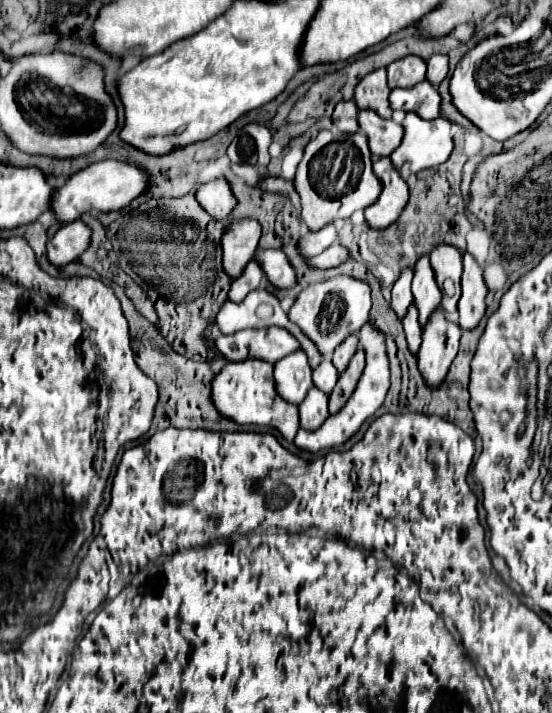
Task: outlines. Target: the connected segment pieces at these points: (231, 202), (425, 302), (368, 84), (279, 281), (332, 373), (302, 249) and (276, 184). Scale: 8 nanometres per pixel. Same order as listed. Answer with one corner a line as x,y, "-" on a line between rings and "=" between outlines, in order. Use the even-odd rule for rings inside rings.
223,177
213,179
213,181
205,183
203,187
199,187
195,197
203,205
203,209
207,213
211,213
211,217
215,217
215,219
227,217
233,211
235,203
237,203
231,189
229,189
229,183
=
427,255
421,257
415,265
411,289
413,289
413,297
415,297
415,307
419,311
421,327
425,327
431,313
435,313
435,309
439,309
439,303
441,303
441,293
435,283
435,273
431,269
=
377,69
375,73
363,77
363,81
359,81
359,85
355,87
355,103
359,105
359,109
371,109
379,113
379,117
391,119
393,111
387,101
389,93
391,89
387,87
387,73
385,69
=
257,251
255,261
263,269
267,281
277,289
291,289
295,287
295,271
289,265
283,251
=
325,357
325,359
317,365
317,369
313,369
313,381
315,381
315,387
321,389
323,393
331,395
335,383
337,383
337,375
339,375
339,373
337,373
335,365
331,363
331,357
=
327,225
327,227
323,227
323,229
317,231
317,233
305,231
305,233
299,237
299,241
297,241
297,249
299,249
299,253
301,253
305,259
309,259
309,257
315,257
315,255
323,253
331,243
335,243
335,239
337,239
335,227
333,227
333,225
=
263,179
259,183
261,189
267,189
267,191
273,191
273,193
287,193
287,191
293,191
293,183
285,183
283,179

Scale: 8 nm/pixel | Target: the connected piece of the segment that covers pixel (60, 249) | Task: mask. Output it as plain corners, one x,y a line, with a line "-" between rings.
73,221
69,225
61,225
59,231
47,243
47,261
55,267
63,267
89,247
91,229
83,221

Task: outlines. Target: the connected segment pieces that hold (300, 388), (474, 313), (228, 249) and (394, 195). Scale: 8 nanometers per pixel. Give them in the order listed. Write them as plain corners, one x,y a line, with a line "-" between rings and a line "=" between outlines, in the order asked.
295,351
283,361
277,361
273,365
273,379
275,379
275,391
279,397
283,397
289,403
299,405
307,391
313,387
311,381
311,367
307,363
307,357
303,351
=
465,253
463,255
463,279
461,279
461,299
459,299
459,327
461,329
475,329
475,323
479,323
485,315
485,297
487,287
483,281
483,273
479,263
=
255,219
233,221
223,233
223,271
229,277
239,277
245,265
253,259
261,237
261,225
=
381,157
373,163
373,171
379,175
383,191
379,199
365,209
365,219
375,229
389,227
407,205
409,199
407,183
395,170
390,157

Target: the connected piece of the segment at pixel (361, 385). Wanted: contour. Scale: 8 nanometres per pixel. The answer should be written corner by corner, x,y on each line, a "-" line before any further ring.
369,323
361,329
361,347
367,355
367,367
357,383
357,389
353,391
353,395
349,397
349,401
345,403
345,407
327,417
327,421
317,429
317,431
311,431
307,433
305,429
299,429
297,437
295,437
295,445
303,451
309,451
309,453
317,453
321,449
331,449
331,447
337,447
341,443
345,443
349,437
353,437
359,427
363,425
363,421
367,417
371,417
385,401
385,395
387,395
387,389
389,389
389,363
387,363
387,353
385,353
385,337
383,333
379,333
377,329
373,329

